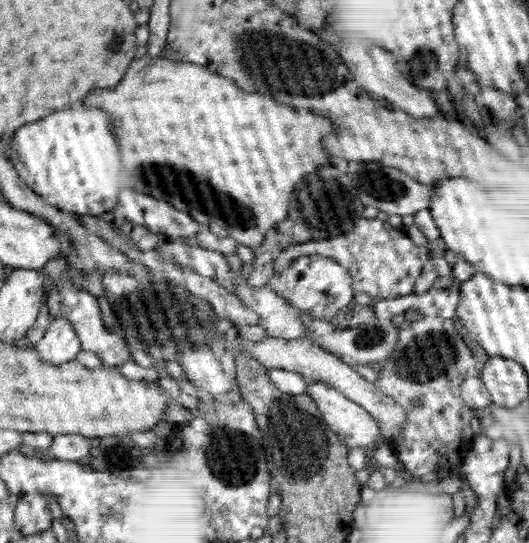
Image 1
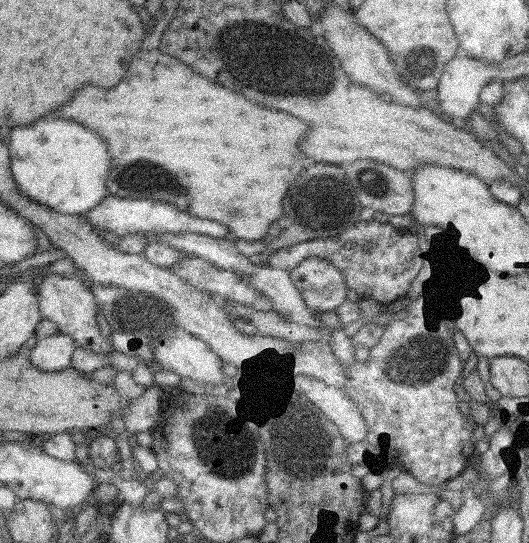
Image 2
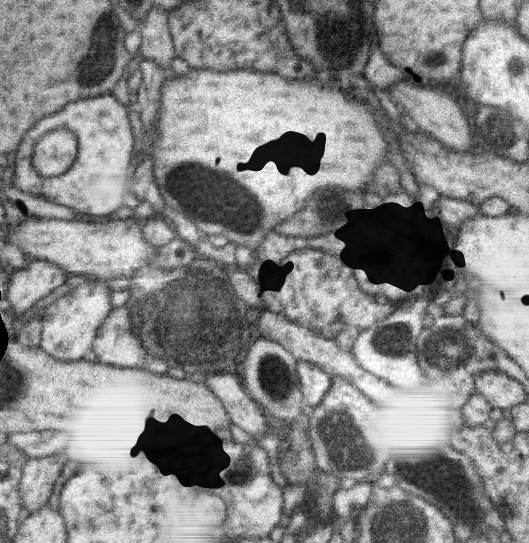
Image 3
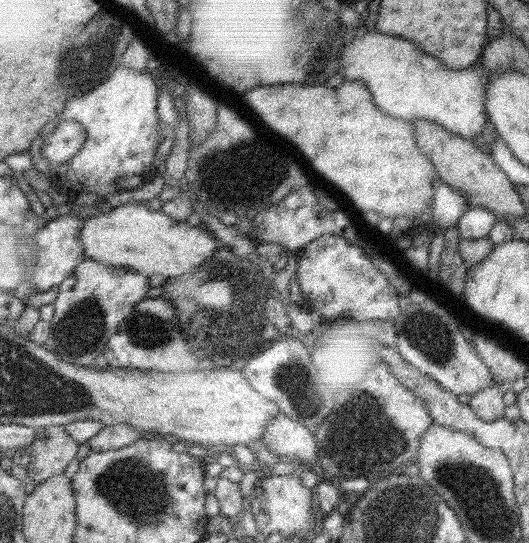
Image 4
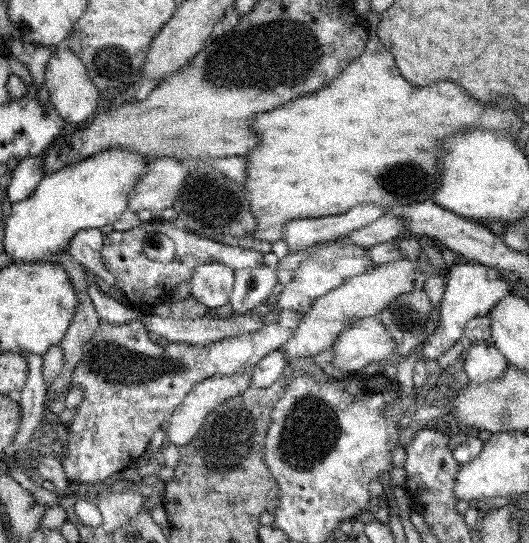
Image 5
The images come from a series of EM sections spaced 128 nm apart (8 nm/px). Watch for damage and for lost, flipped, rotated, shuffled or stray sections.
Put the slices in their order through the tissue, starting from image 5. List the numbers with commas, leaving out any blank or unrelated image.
5, 2, 1, 3, 4

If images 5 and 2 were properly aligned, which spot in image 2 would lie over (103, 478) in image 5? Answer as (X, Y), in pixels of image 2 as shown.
(425, 478)

